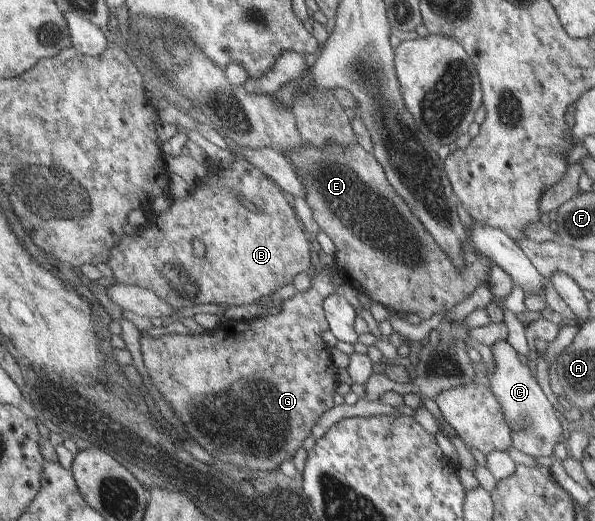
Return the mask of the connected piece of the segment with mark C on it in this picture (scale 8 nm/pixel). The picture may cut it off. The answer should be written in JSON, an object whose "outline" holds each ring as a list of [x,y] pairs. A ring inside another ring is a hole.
{"outline":[[[505,339],[489,345],[493,356],[493,370],[486,374],[488,389],[497,398],[504,421],[511,428],[513,448],[523,453],[547,452],[551,455],[553,444],[561,441],[561,424],[555,418],[555,410],[545,397],[545,386],[541,386],[541,378],[533,374],[533,370],[525,362],[521,362],[521,350],[513,346],[513,342]]]}

